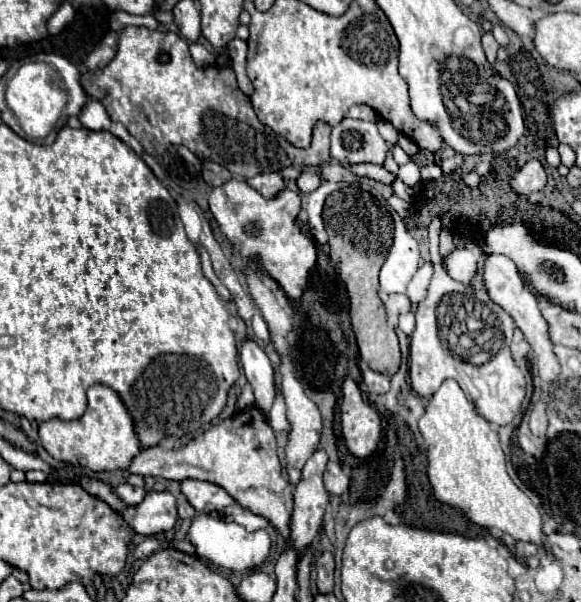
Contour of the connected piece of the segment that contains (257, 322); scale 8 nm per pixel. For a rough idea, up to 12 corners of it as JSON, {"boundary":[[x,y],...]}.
{"boundary":[[260,313],[252,317],[252,331],[258,339],[270,339]]}

